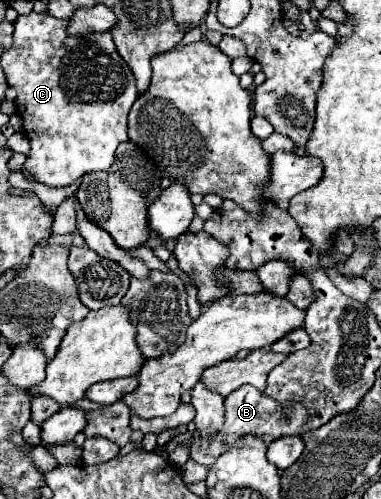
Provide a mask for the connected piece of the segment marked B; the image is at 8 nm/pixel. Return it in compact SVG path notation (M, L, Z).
M243 385L237 391L233 391L231 395L227 395L225 421L223 421L221 429L217 431L217 435L213 435L208 440L196 437L191 445L190 457L205 467L211 467L215 463L215 459L219 457L219 453L225 453L239 437L243 437L247 433L257 435L259 439L263 439L265 445L269 445L271 441L275 441L283 435L297 435L299 429L303 427L303 421L307 421L307 411L303 409L303 405L279 405L277 401L263 397L263 393L259 389L255 389L251 385Z

